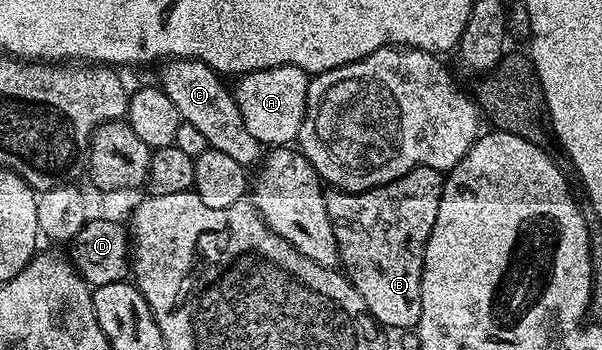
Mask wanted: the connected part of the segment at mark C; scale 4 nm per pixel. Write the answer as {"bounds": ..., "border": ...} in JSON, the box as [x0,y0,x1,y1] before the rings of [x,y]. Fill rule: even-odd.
{"bounds":[158,58,261,168],"border":[[[174,58],[165,61],[160,68],[158,85],[166,92],[166,96],[170,96],[174,108],[178,108],[181,122],[194,124],[194,128],[206,136],[211,149],[231,156],[245,168],[255,167],[261,161],[260,142],[254,140],[254,135],[246,128],[246,120],[242,120],[236,95],[229,87],[228,90],[224,87],[225,79],[221,75],[210,69],[205,62],[193,58]]]}

